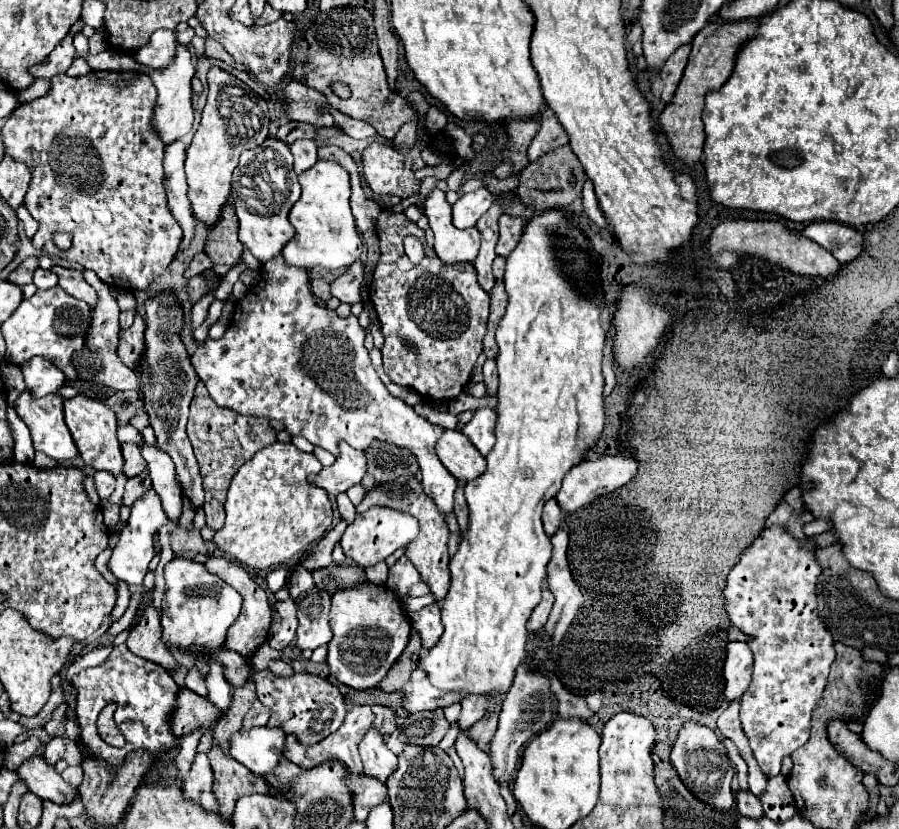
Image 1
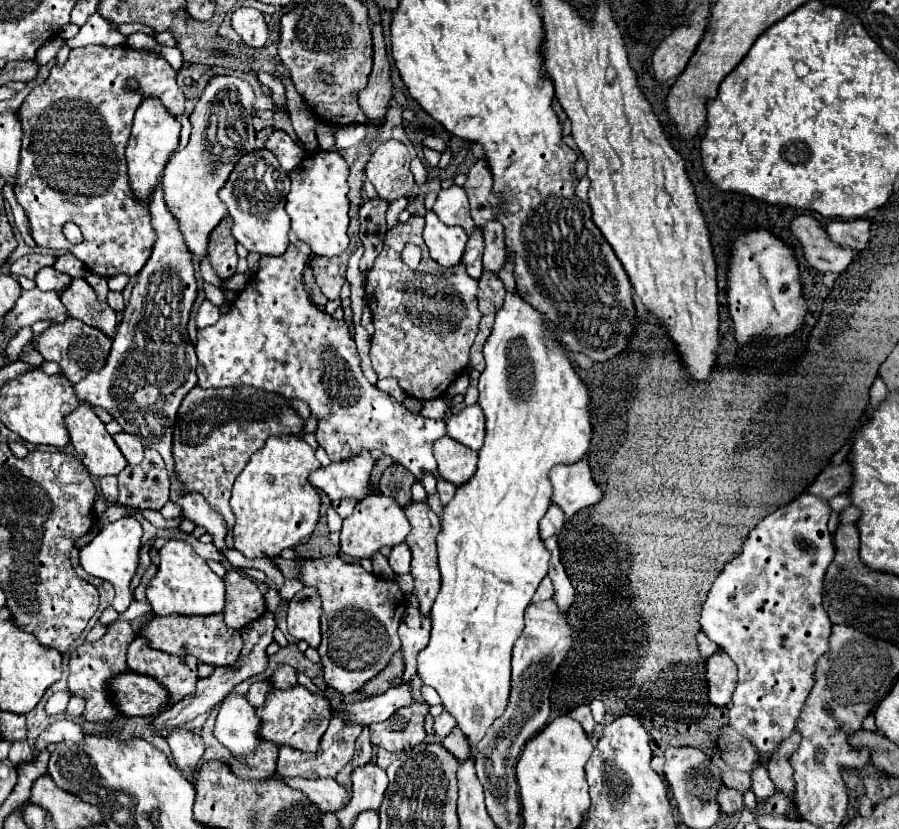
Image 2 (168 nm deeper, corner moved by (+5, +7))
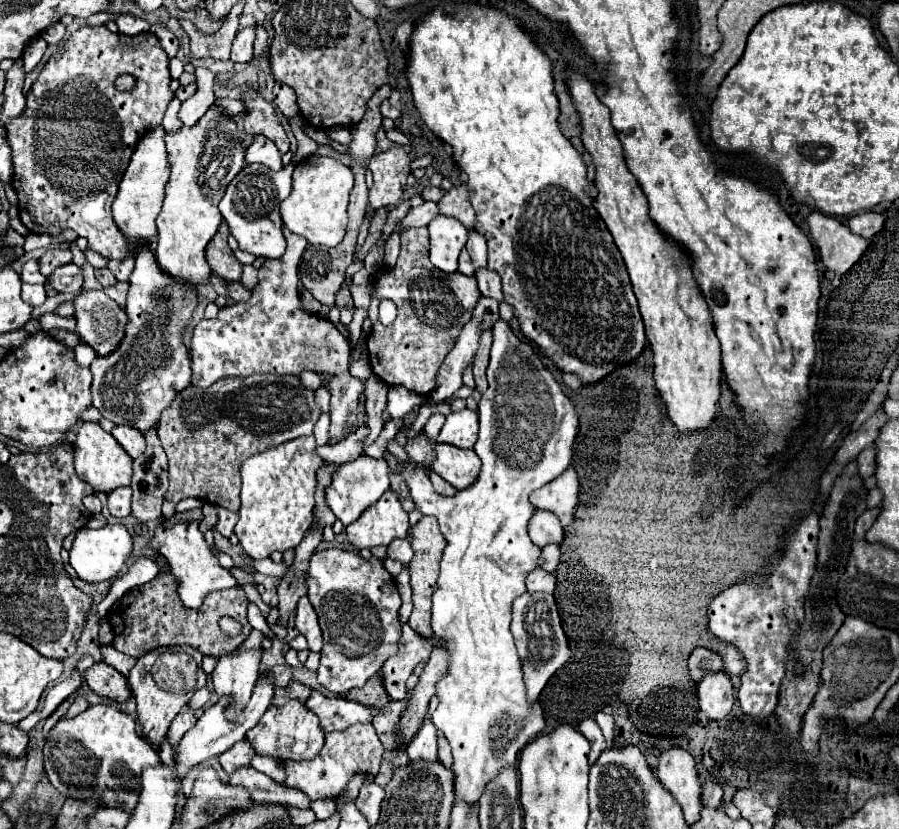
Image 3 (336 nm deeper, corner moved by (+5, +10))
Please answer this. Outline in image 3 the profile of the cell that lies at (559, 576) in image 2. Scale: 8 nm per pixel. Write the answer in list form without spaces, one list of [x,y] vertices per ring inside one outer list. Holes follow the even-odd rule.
[[[547,545],[547,547],[541,551],[537,563],[539,563],[539,567],[543,567],[545,571],[555,573],[555,567],[557,567],[557,563],[559,563],[559,547],[557,547],[557,545]]]

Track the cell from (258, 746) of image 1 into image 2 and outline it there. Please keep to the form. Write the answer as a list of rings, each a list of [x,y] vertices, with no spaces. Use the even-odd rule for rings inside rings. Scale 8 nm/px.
[[[227,696],[215,722],[215,738],[233,754],[249,756],[257,750],[261,720],[243,696]]]

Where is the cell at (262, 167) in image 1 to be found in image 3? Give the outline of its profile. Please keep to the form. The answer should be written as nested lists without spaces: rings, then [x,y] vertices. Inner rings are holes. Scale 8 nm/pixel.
[[[247,165],[237,173],[237,177],[229,183],[225,197],[221,199],[219,211],[225,217],[231,235],[237,239],[239,249],[253,253],[255,257],[277,259],[285,253],[285,237],[281,229],[279,205],[291,193],[291,171],[293,167],[283,167],[281,171],[265,169],[265,165]]]

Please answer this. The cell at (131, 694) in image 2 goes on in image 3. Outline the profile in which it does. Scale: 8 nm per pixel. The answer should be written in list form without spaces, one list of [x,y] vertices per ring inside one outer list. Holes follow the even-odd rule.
[[[93,663],[93,667],[85,671],[85,683],[93,693],[115,701],[127,701],[131,693],[127,679],[107,663]]]

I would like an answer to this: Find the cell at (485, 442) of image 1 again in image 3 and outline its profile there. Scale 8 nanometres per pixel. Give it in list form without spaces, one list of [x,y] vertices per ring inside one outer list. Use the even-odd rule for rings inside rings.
[[[463,409],[459,413],[447,415],[447,421],[437,437],[437,443],[455,445],[461,449],[473,449],[479,433],[477,413],[471,409]]]

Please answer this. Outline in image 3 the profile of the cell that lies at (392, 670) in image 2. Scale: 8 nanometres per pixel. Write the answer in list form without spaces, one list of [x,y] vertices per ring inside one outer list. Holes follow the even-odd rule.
[[[375,675],[369,683],[365,683],[365,687],[361,689],[353,689],[345,695],[345,699],[349,701],[357,701],[365,707],[371,707],[371,709],[381,709],[383,705],[387,705],[389,697],[385,697],[385,689],[381,689],[381,677]]]

